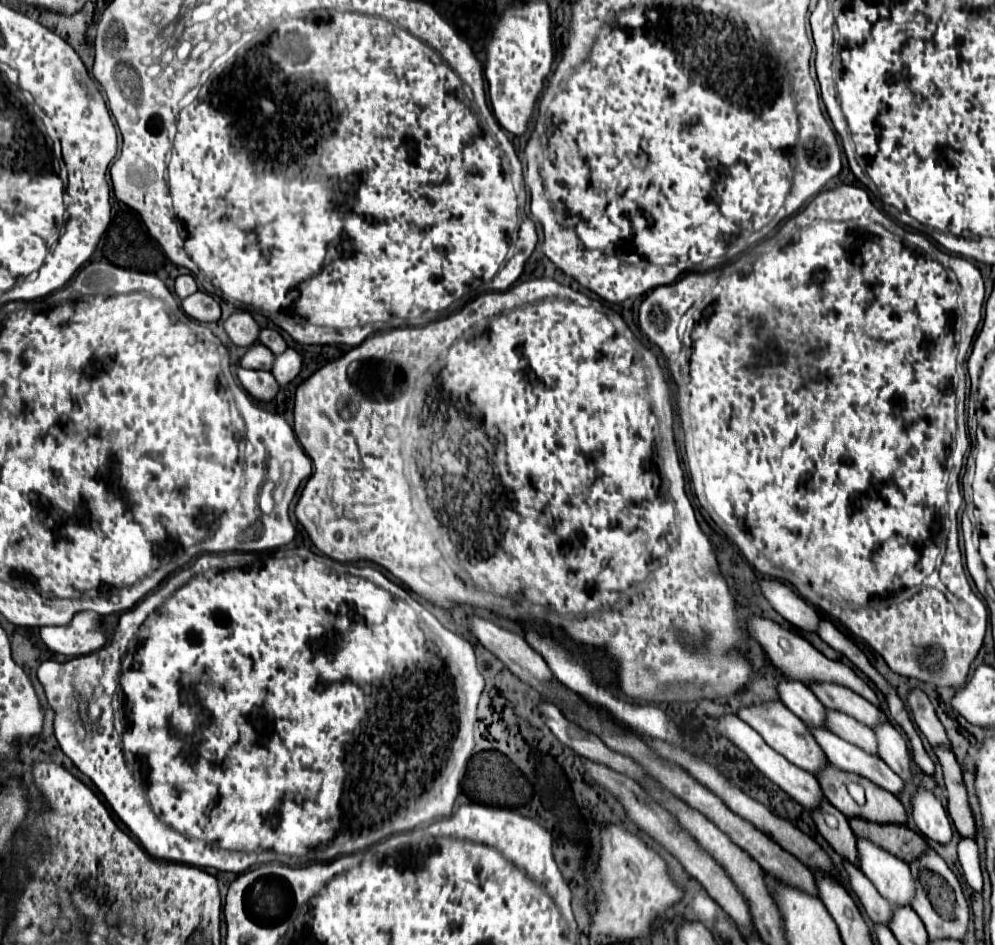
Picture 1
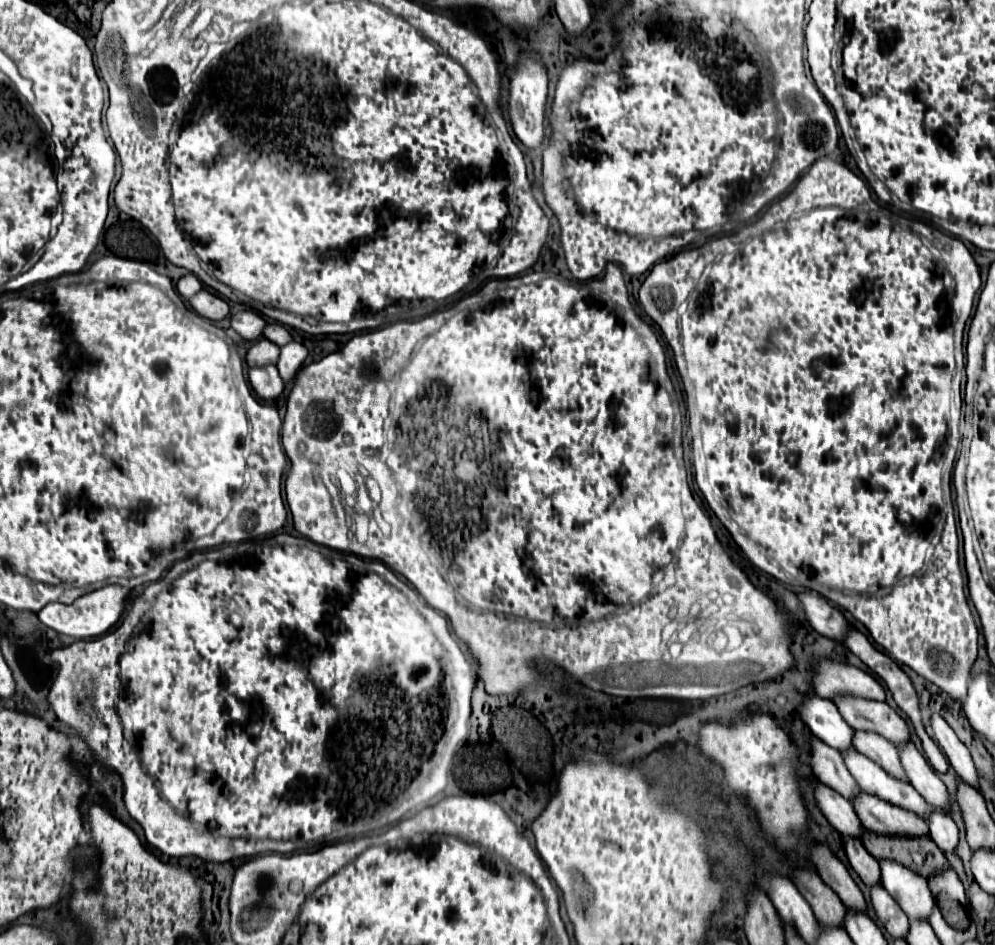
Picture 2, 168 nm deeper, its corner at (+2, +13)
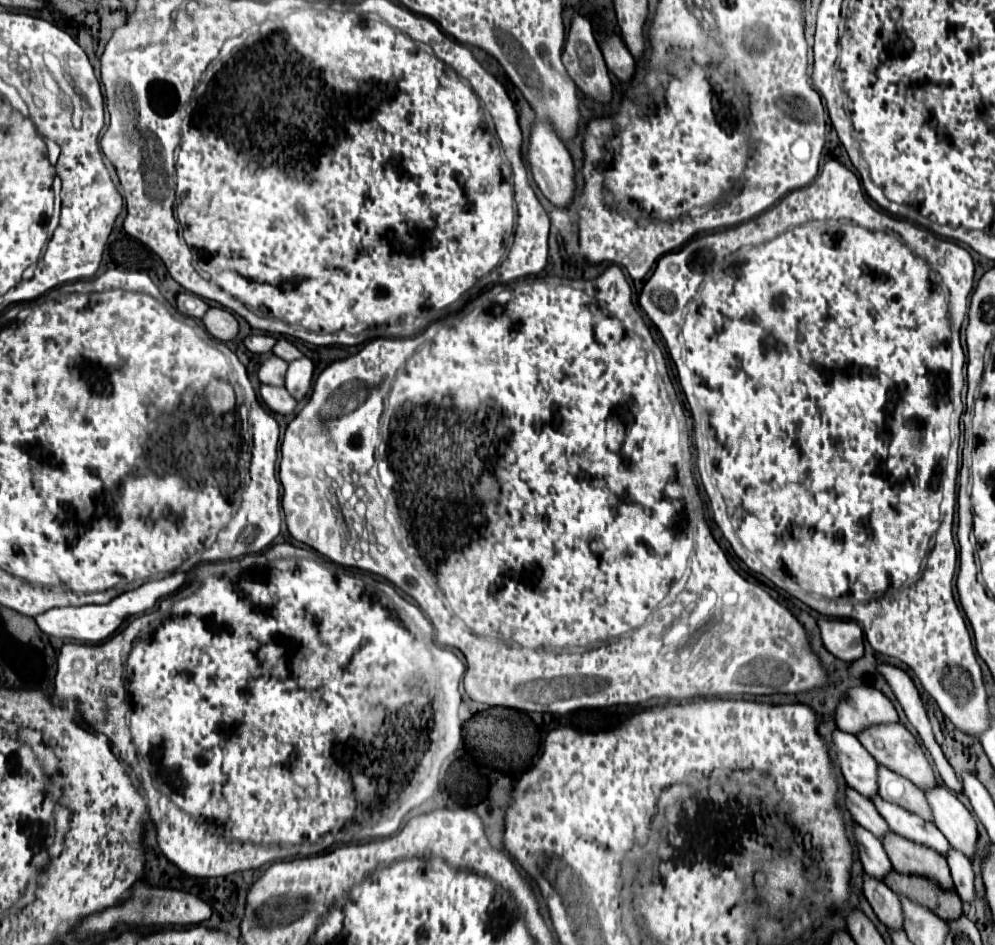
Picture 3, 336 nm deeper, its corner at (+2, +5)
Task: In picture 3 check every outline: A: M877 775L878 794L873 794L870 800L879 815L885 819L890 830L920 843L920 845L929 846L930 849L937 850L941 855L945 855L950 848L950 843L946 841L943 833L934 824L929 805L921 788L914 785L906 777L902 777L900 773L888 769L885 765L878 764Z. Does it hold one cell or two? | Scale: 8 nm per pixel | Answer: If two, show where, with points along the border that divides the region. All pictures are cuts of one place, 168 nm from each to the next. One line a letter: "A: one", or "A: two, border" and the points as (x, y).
A: two, border (878, 794), (905, 808), (932, 822)

